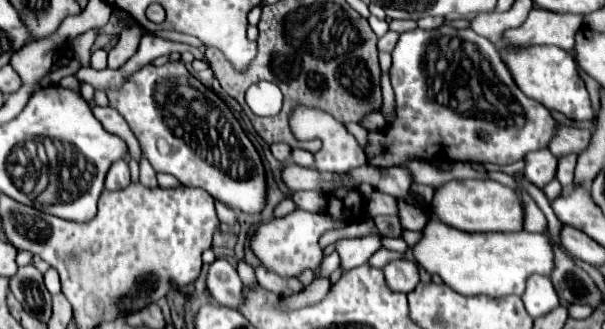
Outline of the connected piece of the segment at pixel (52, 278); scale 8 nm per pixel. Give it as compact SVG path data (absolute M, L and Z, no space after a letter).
M49 269L47 273L45 273L45 285L47 285L47 289L53 293L53 295L57 295L57 293L61 293L61 285L59 285L59 275L57 275L57 271L55 269Z

